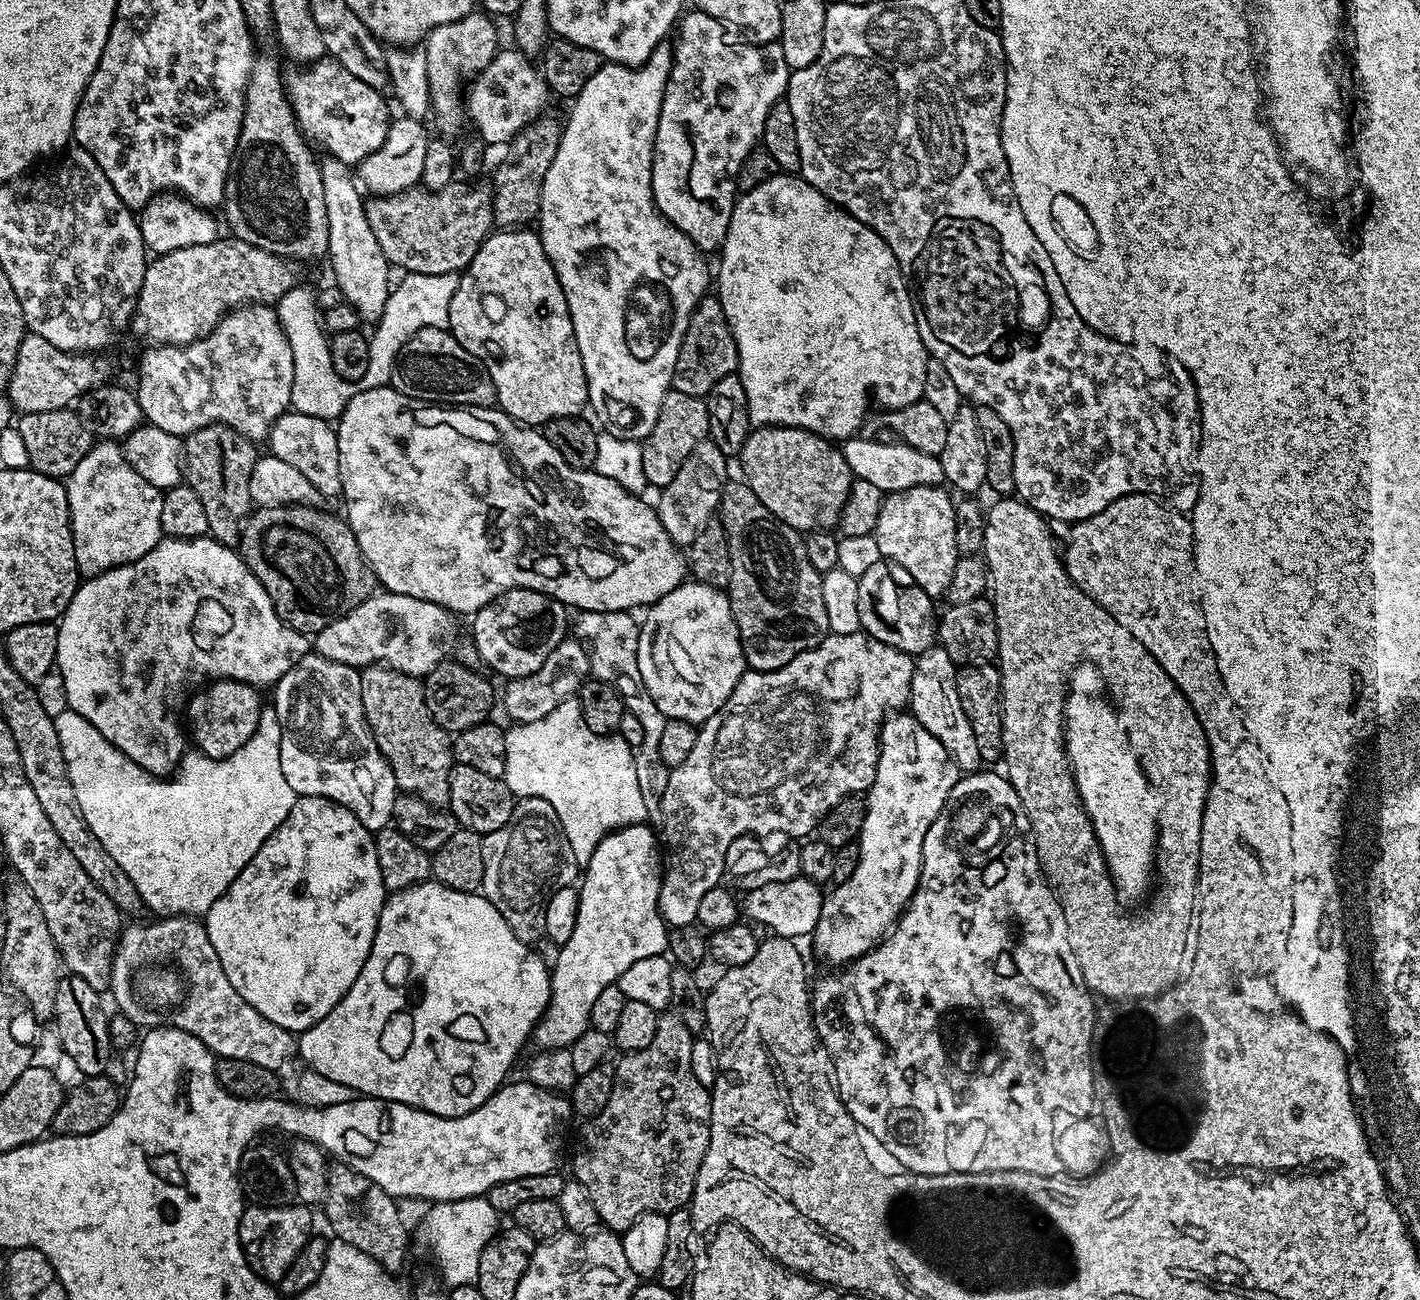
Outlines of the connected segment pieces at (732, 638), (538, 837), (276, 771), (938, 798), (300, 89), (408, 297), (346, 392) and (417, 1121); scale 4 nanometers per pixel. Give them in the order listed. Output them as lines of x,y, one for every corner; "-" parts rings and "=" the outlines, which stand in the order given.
697,582
678,585
666,598
647,609
648,617
640,624
638,634
638,674
654,698
661,717
669,720
685,720
693,726
703,725
730,698
734,686
744,677
746,665
744,651
734,622
732,607
725,589
=
525,796
515,801
512,817
510,822
506,822
506,826
502,826
493,832
483,833
484,841
482,842
482,866
484,867
484,886
482,895
488,899
495,908
502,914
502,918
506,918
506,922
510,926
510,930
514,930
514,934
518,934
518,938
523,944
532,946
536,940
545,936
546,930
546,908
547,902
556,891
562,890
568,885
575,885
578,880
578,865
574,858
574,850
570,850
570,842
566,838
566,834
562,830
562,826
558,822
558,814
554,810
554,806
550,806
550,802
546,802
542,798
534,798
533,796
=
272,706
265,707
261,711
258,730
254,730
254,734
250,738
250,742
246,742
246,746
234,750
234,754
221,760
204,756
198,750
185,751
178,765
179,771
171,778
157,778
147,772
145,768
140,768
126,754
119,752
93,724
86,722
86,718
82,718
82,714
69,710
58,714
54,719
58,730
58,742
62,746
62,754
66,758
70,782
74,786
74,795
78,798
78,806
82,806
82,814
86,818
88,828
94,834
94,838
98,838
98,842
102,842
102,846
106,846
110,858
114,858
114,862
118,862
118,866
122,866
122,870
126,870
126,874
130,874
130,882
134,882
134,886
138,886
138,894
142,894
145,905
151,911
153,908
156,911
153,913
159,914
161,917
207,917
210,906
214,906
214,902
218,902
220,895
227,890
230,882
234,882
234,878
238,878
238,874
248,865
250,858
254,858
254,854
258,854
262,842
266,842
266,838
270,838
270,834
274,834
274,830
278,830
278,826
282,826
282,822
290,814
290,810
298,798
296,792
290,790
290,782
286,782
286,774
282,774
282,758
280,757
282,726
276,717
275,707
=
892,714
885,719
880,725
880,757
876,763
876,777
872,783
872,787
866,793
867,811
864,814
861,832
858,837
860,846
860,861
854,870
854,874
850,874
850,878
846,878
846,882
836,884
833,892
830,891
825,895
822,902
822,910
820,917
816,923
816,928
812,931
810,943
816,947
816,952
825,960
826,963
832,964
828,966
844,966
849,962
854,962
859,956
864,956
867,952
876,947
889,932
892,931
897,920
900,919
900,913
907,908
908,903
912,901
912,895
916,892
916,887
920,881
920,863
922,862
922,842
926,838
926,830
930,830
930,826
934,822
934,818
938,818
938,814
942,810
942,806
946,802
946,798
950,794
950,790
960,781
961,771
957,768
956,763
950,758
950,754
946,754
946,746
942,746
942,742
938,742
938,738
934,738
934,734
930,734
930,730
926,730
926,726
922,726
922,722
918,722
915,716
911,714
=
331,58
315,61
296,71
300,72
287,77
286,87
305,140
313,145
321,144
331,159
349,166
359,165
386,142
390,115
387,102
380,97
383,96
381,89
366,86
362,78
354,78
346,66
=
409,272
401,275
400,285
393,287
388,293
384,316
375,325
376,333
371,333
370,366
366,374
359,380
361,389
382,388
391,381
392,367
396,364
396,357
400,355
402,346
418,330
423,328
447,329
450,318
450,298
454,298
454,290
458,290
459,275
450,274
418,274
=
303,286
291,288
274,305
280,325
284,327
290,342
290,354
294,356
294,386
292,387
291,411
301,412
319,420
335,421
350,402
353,389
342,386
340,375
330,362
329,337
318,323
318,312
314,307
314,292
=
524,1078
517,1084
512,1083
505,1083
482,1106
461,1116
430,1114
421,1108
377,1100
374,1096
338,1102
338,1106
305,1107
304,1129
298,1136
319,1144
333,1161
370,1178
393,1198
409,1196
412,1200
439,1202
484,1196
498,1182
557,1171
561,1167
560,1155
564,1152
568,1123
574,1120
572,1101
567,1095
539,1088

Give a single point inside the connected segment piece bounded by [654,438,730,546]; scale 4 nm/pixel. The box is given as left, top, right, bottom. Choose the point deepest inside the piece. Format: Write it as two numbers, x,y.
685,506

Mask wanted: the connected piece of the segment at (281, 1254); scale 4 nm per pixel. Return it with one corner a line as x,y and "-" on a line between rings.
299,1202
269,1208
261,1204
245,1207
240,1219
240,1244
259,1276
269,1282
279,1282
283,1278
313,1235
312,1212
311,1207

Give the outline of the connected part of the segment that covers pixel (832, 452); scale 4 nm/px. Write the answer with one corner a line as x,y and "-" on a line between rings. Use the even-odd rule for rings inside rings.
760,426
749,431
738,463
744,471
743,483
758,494
758,502
794,531
809,534
839,525
854,477
833,441
801,428

